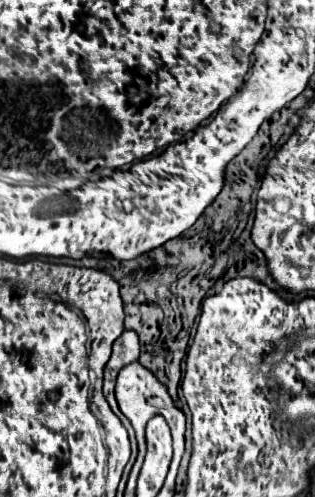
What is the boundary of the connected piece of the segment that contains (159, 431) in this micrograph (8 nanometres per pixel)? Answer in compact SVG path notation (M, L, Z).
M154 416L146 426L148 452L142 464L142 470L168 470L172 460L172 436L166 420Z

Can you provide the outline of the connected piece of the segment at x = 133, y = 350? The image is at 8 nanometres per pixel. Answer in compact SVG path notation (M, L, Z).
M126 330L114 344L112 348L112 356L104 368L104 396L112 408L112 412L120 418L120 422L124 424L124 416L118 412L118 404L114 398L114 384L116 384L116 376L118 372L136 362L136 358L140 356L140 344L138 344L138 336L132 330Z

